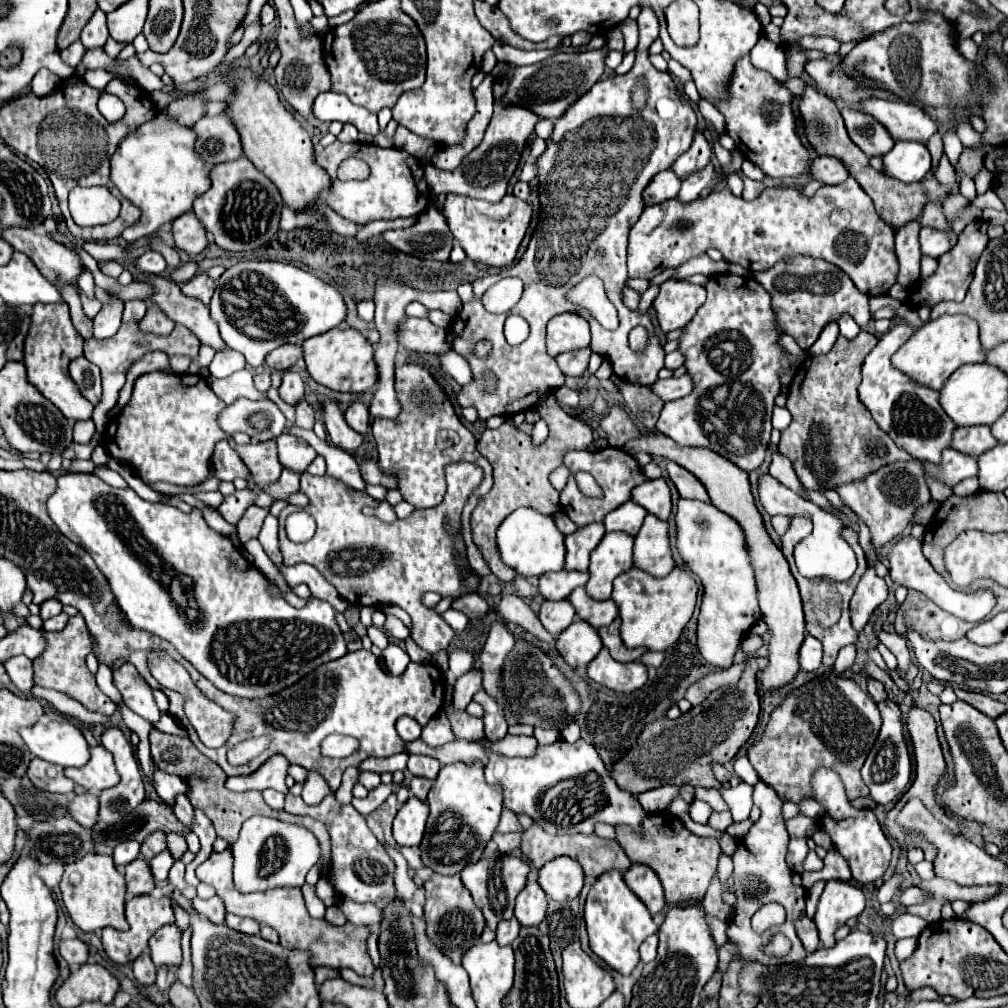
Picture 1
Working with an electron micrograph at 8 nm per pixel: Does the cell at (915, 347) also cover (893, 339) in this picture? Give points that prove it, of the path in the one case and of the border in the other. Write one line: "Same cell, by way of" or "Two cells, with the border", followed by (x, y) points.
Two cells, with the border (920, 326), (919, 330), (916, 330), (912, 337), (892, 356), (891, 361), (898, 370), (926, 386)

